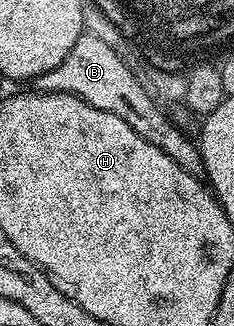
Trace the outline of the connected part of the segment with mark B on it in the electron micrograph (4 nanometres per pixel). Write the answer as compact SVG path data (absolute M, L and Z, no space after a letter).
M82 33L79 41L75 41L71 53L67 53L67 57L63 57L63 61L55 65L55 69L37 76L36 90L78 95L89 105L95 105L95 109L123 117L123 121L127 121L127 125L131 125L131 129L135 129L135 133L139 133L143 141L151 141L151 145L163 149L163 153L167 153L167 157L171 157L171 161L175 161L179 169L198 177L204 176L205 166L200 146L194 140L192 143L188 139L189 135L177 127L158 103L143 91L136 80L134 68L125 64L125 59L119 52L117 47L107 45L107 41L99 41L99 37Z

